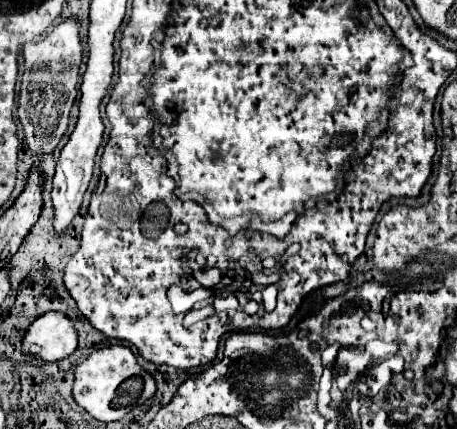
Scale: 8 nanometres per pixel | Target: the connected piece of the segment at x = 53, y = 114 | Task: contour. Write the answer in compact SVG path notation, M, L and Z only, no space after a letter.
M68 17L66 21L58 23L46 35L46 39L24 45L22 55L24 55L24 75L18 95L18 121L24 129L26 151L42 159L44 155L54 153L56 145L66 133L70 109L78 95L76 91L78 73L74 73L74 69L80 67L84 57L84 49L80 45L80 21Z

